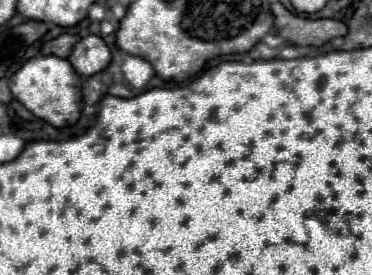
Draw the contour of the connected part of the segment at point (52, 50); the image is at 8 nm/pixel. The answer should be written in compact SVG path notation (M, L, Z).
M62 34L54 40L48 40L42 44L40 48L40 54L58 54L58 58L68 58L74 42L78 40L78 36L72 36L72 34Z

